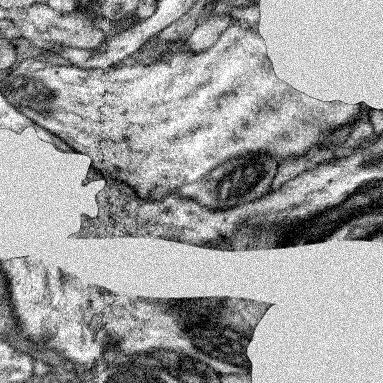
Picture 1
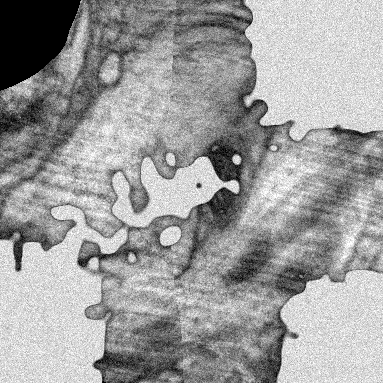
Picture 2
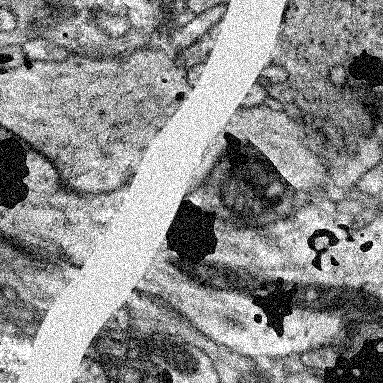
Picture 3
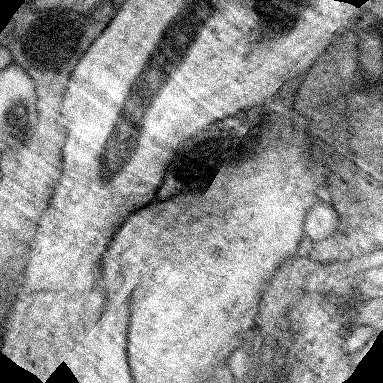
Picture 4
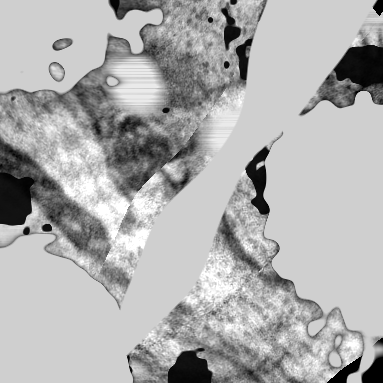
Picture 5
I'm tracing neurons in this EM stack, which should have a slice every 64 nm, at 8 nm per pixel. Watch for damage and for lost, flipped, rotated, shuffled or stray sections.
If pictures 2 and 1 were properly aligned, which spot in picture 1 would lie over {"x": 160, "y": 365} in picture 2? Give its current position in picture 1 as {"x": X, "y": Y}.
{"x": 28, "y": 352}

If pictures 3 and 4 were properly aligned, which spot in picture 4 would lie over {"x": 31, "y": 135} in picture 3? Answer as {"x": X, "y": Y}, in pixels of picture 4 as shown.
{"x": 141, "y": 307}

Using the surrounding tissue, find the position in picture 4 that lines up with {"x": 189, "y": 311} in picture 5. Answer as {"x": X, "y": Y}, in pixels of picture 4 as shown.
{"x": 49, "y": 206}

